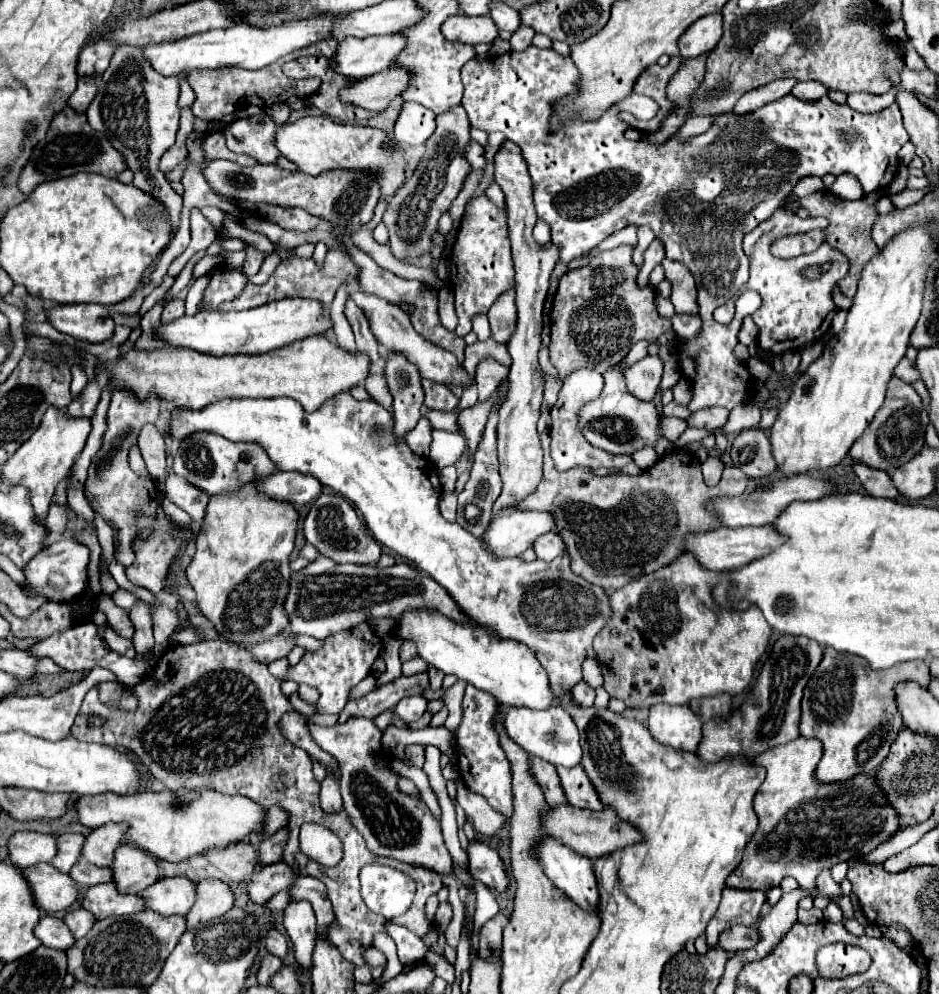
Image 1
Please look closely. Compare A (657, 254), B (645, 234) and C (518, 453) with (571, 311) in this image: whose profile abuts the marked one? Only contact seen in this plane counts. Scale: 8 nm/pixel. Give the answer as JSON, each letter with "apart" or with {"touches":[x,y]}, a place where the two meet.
{"A":{"touches":[638,280]},"B":{"touches":[634,261]},"C":{"touches":[542,393]}}

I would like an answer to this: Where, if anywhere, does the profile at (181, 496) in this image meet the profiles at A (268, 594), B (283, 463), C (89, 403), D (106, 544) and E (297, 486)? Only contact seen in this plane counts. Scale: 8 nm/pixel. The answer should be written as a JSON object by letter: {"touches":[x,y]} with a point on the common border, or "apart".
{"A":{"touches":[206,507]},"B":"apart","C":"apart","D":"apart","E":"apart"}

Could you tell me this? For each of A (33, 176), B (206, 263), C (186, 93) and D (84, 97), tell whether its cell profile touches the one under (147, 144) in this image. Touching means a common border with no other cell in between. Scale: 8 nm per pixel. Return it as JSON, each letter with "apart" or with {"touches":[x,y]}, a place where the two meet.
{"A":{"touches":[107,139]},"B":"apart","C":{"touches":[179,92]},"D":{"touches":[94,97]}}

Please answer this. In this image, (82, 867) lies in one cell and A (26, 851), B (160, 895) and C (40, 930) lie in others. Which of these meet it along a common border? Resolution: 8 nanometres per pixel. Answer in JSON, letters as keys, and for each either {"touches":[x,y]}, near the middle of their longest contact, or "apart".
{"A":"apart","B":"apart","C":"apart"}

